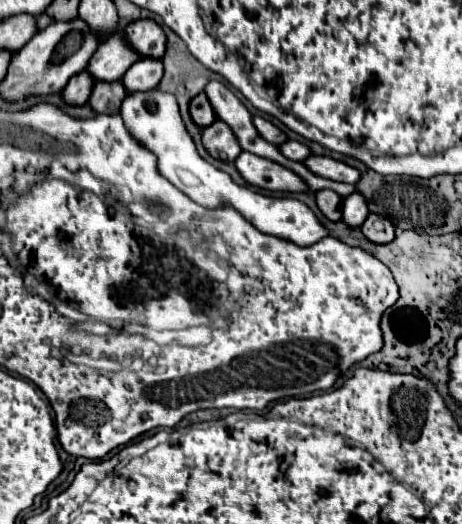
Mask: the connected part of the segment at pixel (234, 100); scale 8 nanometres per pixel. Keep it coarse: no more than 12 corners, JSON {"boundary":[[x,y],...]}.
{"boundary":[[223,82],[205,86],[217,118],[243,150],[287,168],[289,158],[263,140],[251,112]]}

